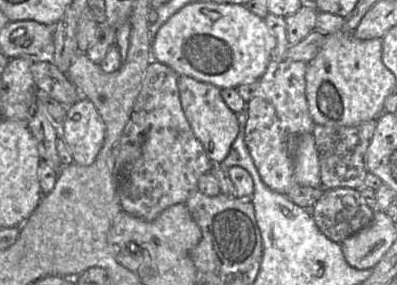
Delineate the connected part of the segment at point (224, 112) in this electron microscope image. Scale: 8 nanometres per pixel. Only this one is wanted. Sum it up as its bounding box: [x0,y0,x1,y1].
[178,75,240,164]

